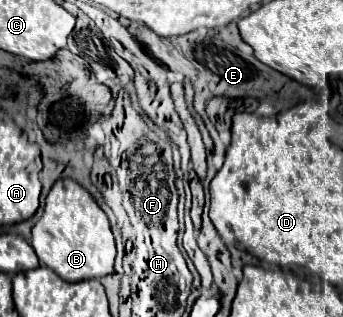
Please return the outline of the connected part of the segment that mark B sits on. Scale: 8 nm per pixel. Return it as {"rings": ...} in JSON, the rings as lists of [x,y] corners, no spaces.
{"rings":[[[60,178],[46,196],[44,214],[32,228],[32,248],[48,268],[70,282],[102,278],[114,272],[116,244],[110,222],[90,192],[70,178]]]}

